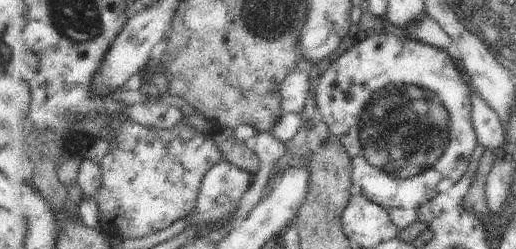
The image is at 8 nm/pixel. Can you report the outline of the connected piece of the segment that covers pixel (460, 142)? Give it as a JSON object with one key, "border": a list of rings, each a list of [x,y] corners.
{"border":[[[375,34],[367,36],[357,42],[351,49],[341,54],[328,67],[328,70],[319,79],[317,86],[318,105],[322,119],[328,124],[331,135],[339,137],[345,144],[347,151],[354,159],[354,183],[362,188],[362,193],[369,199],[391,208],[415,208],[421,210],[422,203],[437,197],[440,193],[455,187],[455,184],[462,178],[469,157],[475,149],[475,131],[473,131],[473,116],[471,115],[471,95],[469,85],[463,81],[457,65],[455,65],[456,53],[437,47],[421,40],[408,40],[403,35]]]}

